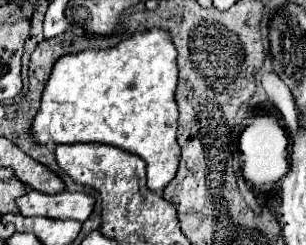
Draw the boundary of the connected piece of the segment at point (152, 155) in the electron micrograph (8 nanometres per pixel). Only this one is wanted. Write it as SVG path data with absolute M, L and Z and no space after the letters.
M149 29L135 33L111 49L85 49L73 55L63 55L51 73L43 91L43 103L33 119L31 133L39 143L89 143L93 139L105 139L103 143L123 147L137 153L147 161L147 187L151 191L163 191L175 177L181 147L177 145L177 49L165 33L165 29Z

